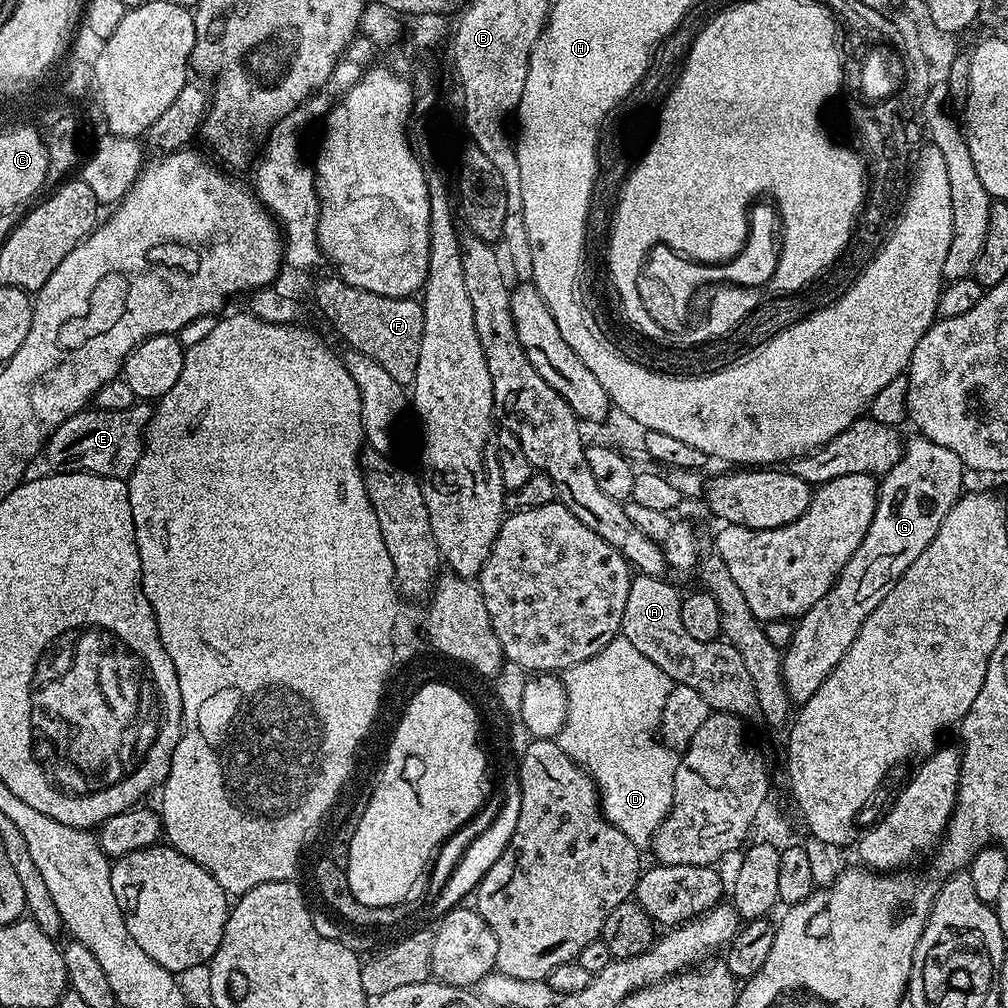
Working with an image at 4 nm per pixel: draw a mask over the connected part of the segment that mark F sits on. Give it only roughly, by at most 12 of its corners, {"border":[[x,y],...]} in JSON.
{"border":[[329,274],[316,304],[349,349],[395,382],[416,379],[419,299]]}

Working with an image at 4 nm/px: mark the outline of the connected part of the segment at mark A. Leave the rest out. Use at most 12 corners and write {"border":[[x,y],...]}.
{"border":[[633,577],[623,639],[711,711],[759,715],[741,654],[683,626],[682,594]]}

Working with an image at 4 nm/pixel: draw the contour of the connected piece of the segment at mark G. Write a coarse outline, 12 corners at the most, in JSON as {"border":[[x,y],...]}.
{"border":[[922,435],[879,481],[866,538],[783,649],[805,704],[965,491]]}

